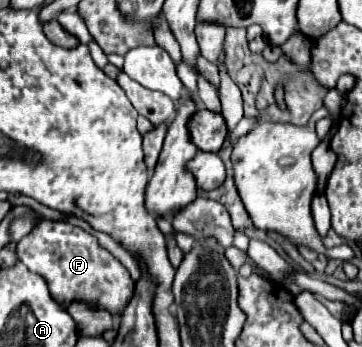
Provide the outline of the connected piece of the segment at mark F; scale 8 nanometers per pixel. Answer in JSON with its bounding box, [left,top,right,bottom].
[16,219,134,315]

